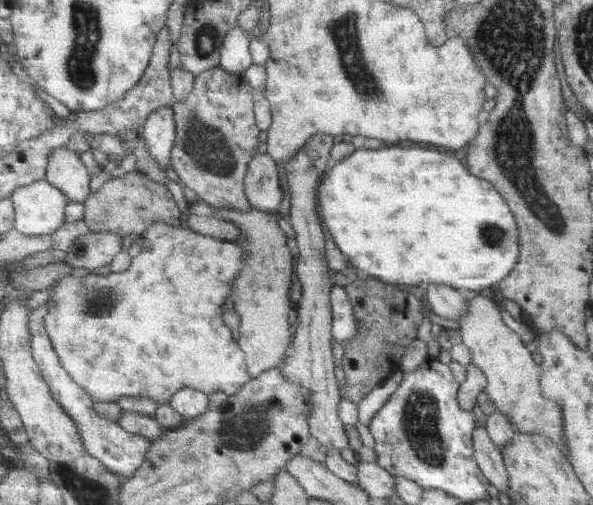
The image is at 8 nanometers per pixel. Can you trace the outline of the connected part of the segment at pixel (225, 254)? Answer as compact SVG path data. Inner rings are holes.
M155 223L149 233L142 235L140 239L143 243L142 251L139 255L133 257L131 268L125 272L113 272L110 275L91 274L87 277L67 276L60 280L55 286L52 286L50 301L47 302L50 313L46 316L46 327L51 335L58 350L59 356L63 361L63 367L71 374L85 390L88 390L96 402L116 402L123 397L143 397L156 400L161 404L171 404L173 397L184 388L196 388L197 390L213 395L223 392L229 396L239 394L246 384L249 384L254 377L251 375L248 366L246 351L235 340L235 334L231 328L225 324L225 304L227 298L231 296L231 290L234 288L234 282L242 270L246 268L246 248L234 243L234 241L223 241L211 236L203 235L195 230L182 228L179 225L170 225L167 223Z

